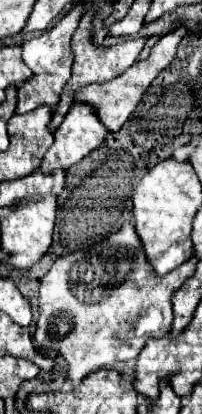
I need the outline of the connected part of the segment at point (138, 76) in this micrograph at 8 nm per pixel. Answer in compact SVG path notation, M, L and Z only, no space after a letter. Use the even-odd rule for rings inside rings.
M186 28L172 30L170 34L166 34L166 36L160 38L160 42L152 48L152 52L150 52L150 56L146 60L134 62L126 72L122 72L120 76L116 76L112 80L106 80L102 84L88 84L88 86L80 88L80 92L76 92L76 96L74 96L74 100L76 102L88 102L88 104L92 104L98 110L98 116L106 124L106 128L110 132L116 132L130 118L130 114L136 110L136 106L140 104L140 100L142 100L144 92L148 90L148 86L152 84L152 80L174 60L176 48L178 48L178 44L180 44L180 40L184 36L186 36Z

